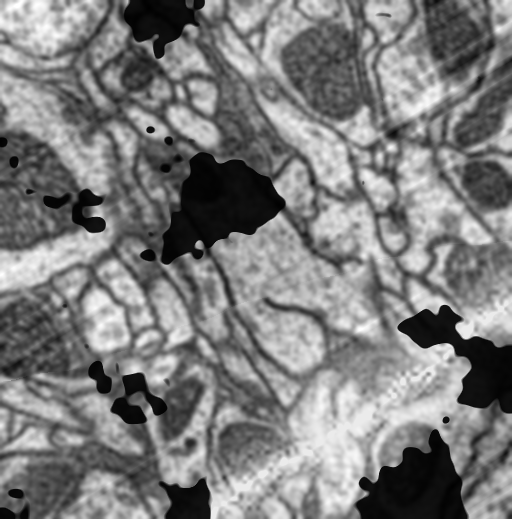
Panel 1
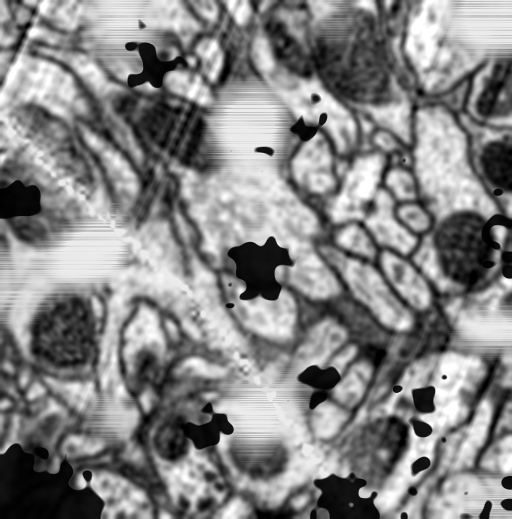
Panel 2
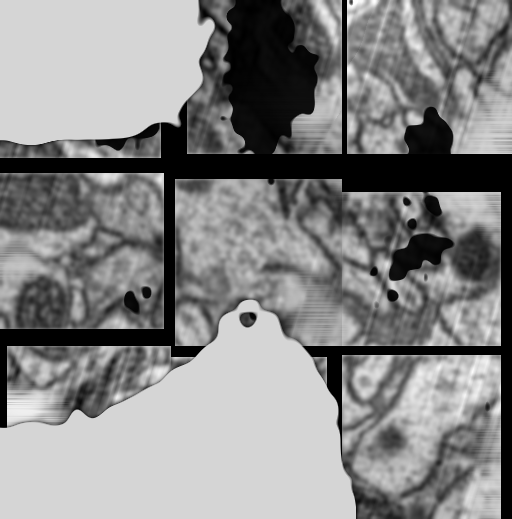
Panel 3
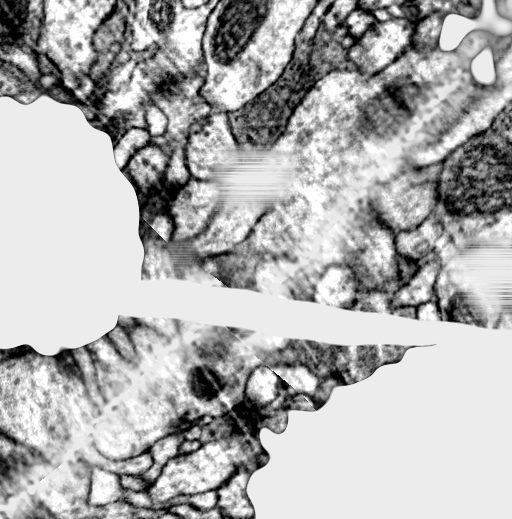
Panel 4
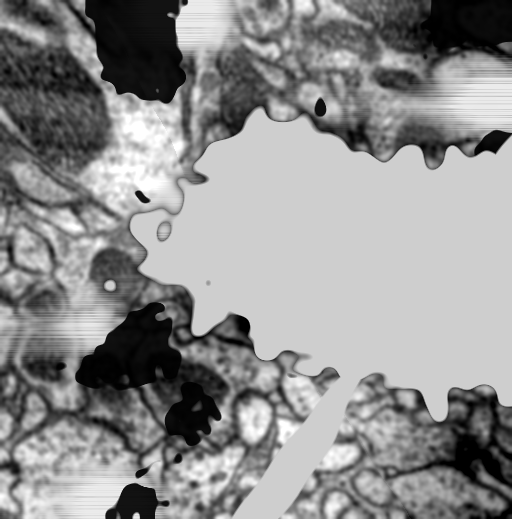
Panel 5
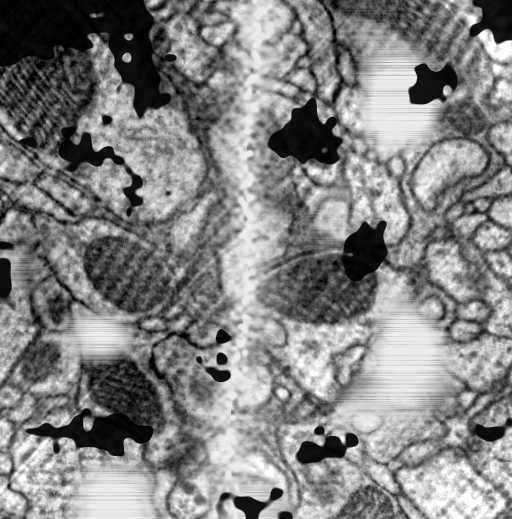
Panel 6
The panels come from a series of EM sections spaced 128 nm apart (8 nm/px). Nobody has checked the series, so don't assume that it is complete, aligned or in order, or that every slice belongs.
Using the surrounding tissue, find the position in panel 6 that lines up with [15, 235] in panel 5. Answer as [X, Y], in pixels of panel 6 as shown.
[8, 227]

